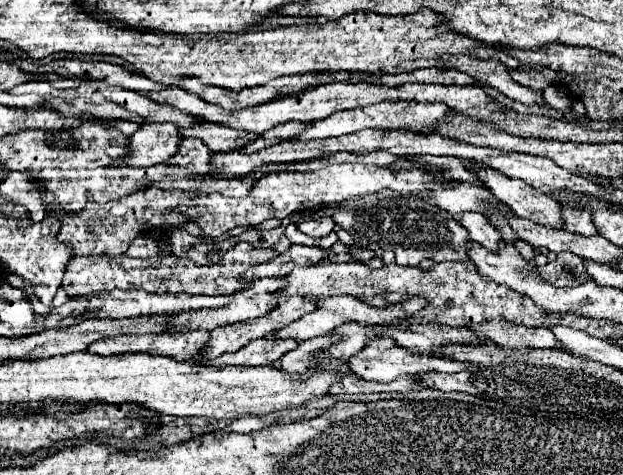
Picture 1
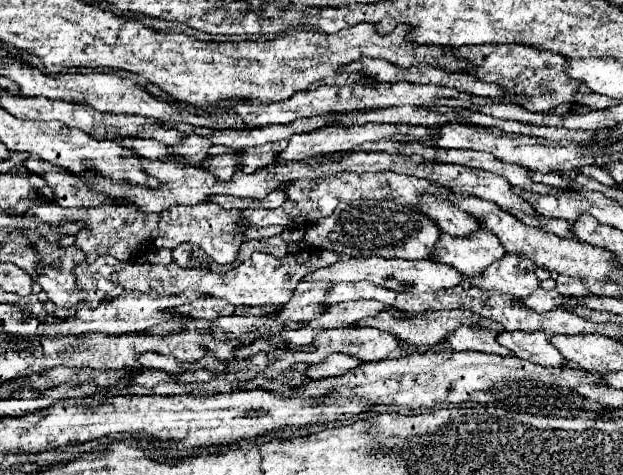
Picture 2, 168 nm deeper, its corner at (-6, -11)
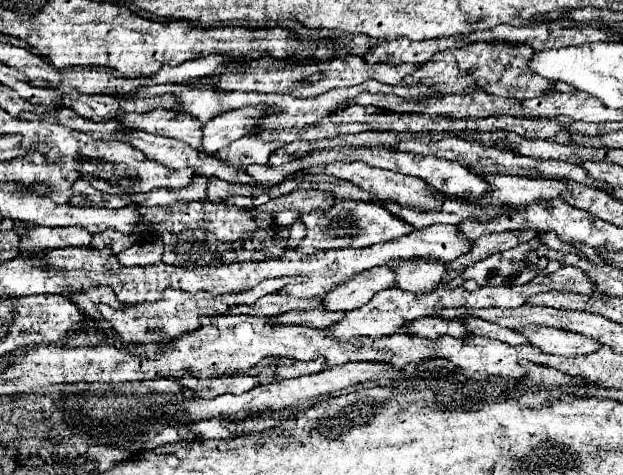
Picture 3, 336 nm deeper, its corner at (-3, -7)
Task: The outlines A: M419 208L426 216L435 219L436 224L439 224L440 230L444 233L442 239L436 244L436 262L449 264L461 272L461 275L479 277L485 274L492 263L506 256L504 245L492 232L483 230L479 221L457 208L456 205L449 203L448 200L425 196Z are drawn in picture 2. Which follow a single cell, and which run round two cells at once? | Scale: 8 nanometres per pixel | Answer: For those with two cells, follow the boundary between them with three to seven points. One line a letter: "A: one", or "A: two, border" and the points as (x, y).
A: two, border (481, 227), (473, 234), (462, 238), (444, 234)

